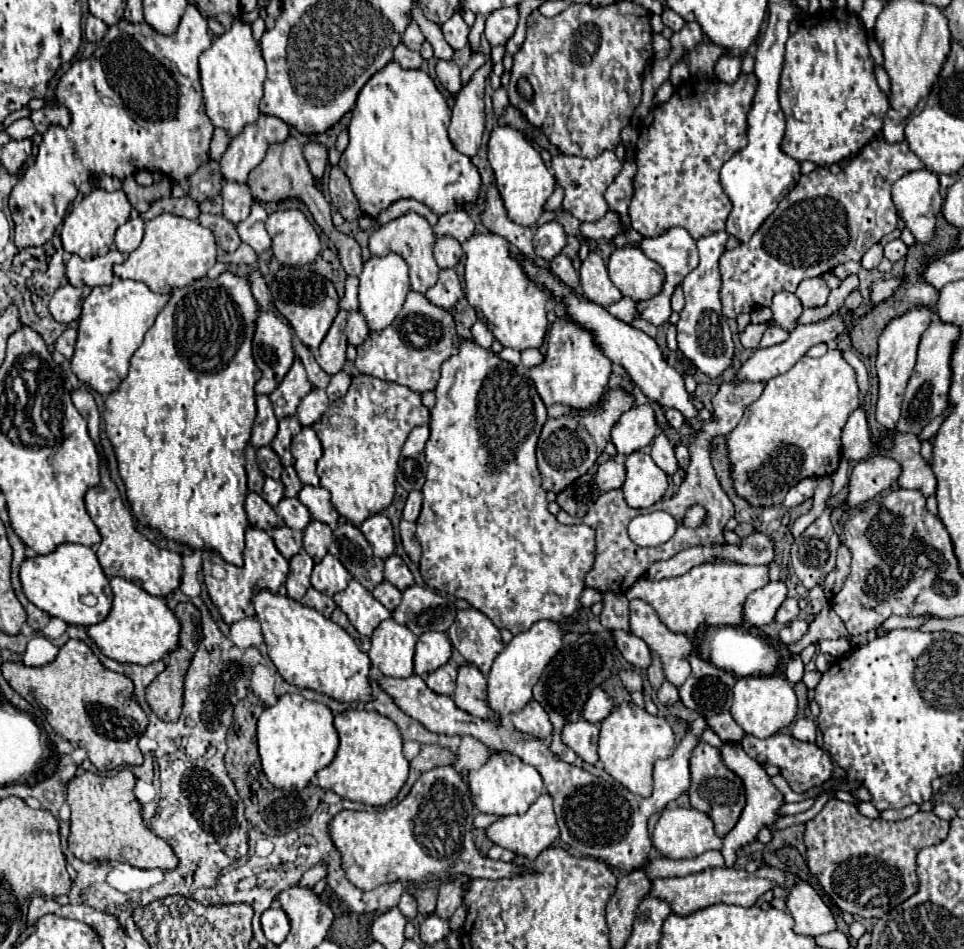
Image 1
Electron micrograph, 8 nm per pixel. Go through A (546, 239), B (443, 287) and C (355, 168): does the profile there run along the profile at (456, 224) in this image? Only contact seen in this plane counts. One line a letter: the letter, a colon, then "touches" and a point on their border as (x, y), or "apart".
A: apart
B: apart
C: touches (452, 211)

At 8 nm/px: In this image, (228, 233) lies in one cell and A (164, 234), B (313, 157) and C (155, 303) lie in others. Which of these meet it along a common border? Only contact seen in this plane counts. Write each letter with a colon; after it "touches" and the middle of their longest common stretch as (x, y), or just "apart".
A: touches (214, 238)
B: apart
C: apart

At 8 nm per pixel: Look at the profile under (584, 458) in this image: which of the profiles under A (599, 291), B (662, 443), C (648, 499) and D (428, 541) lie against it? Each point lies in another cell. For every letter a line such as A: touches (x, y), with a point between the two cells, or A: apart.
A: apart
B: apart
C: apart
D: touches (536, 457)

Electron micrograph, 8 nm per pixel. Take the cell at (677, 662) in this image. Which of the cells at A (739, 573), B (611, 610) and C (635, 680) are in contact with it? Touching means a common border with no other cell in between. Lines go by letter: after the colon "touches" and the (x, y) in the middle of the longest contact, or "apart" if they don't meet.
A: touches (659, 618)
B: touches (629, 617)
C: apart

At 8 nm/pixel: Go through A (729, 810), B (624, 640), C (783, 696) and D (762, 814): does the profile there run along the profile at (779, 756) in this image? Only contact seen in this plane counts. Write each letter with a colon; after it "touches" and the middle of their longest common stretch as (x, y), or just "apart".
A: apart
B: apart
C: touches (764, 737)
D: touches (749, 755)

